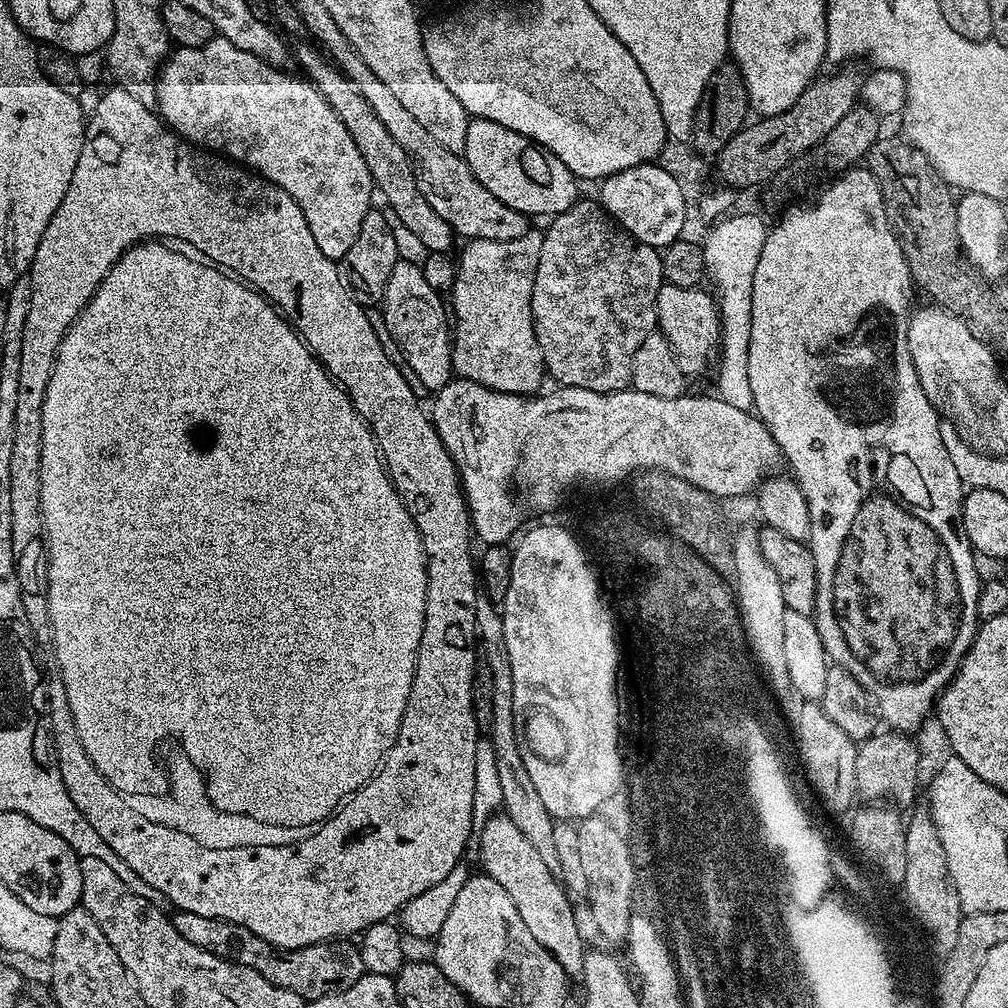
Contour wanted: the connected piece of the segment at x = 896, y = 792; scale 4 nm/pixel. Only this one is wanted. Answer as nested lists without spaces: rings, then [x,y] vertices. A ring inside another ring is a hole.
[[[880,730],[857,747],[854,782],[865,801],[887,802],[892,806],[915,802],[916,787],[920,784],[920,752],[912,739],[911,735],[895,730]]]

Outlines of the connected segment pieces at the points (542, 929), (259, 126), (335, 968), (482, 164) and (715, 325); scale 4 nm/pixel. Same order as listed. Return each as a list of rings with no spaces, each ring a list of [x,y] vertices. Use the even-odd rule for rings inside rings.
[[[507,814],[491,816],[479,829],[478,840],[479,836],[480,860],[484,863],[483,871],[490,878],[494,878],[494,882],[498,882],[498,886],[502,886],[506,894],[510,894],[510,899],[513,900],[514,906],[518,906],[518,914],[522,914],[522,922],[526,922],[530,934],[538,938],[540,945],[558,961],[567,976],[579,977],[586,945],[584,945],[584,936],[576,925],[576,912],[571,904],[573,901],[563,883],[558,879],[557,873],[550,866],[546,866],[546,862],[542,862],[542,854],[538,854],[538,850],[530,844],[530,838],[526,838],[526,834],[522,834],[522,830],[514,826],[514,822]]]
[[[213,38],[210,42],[197,48],[177,47],[164,61],[158,73],[155,107],[158,109],[160,119],[177,136],[183,136],[185,140],[197,146],[203,146],[213,153],[227,153],[233,161],[247,166],[263,179],[270,181],[271,184],[276,184],[282,190],[286,190],[286,194],[290,194],[290,198],[294,198],[294,202],[298,202],[302,214],[306,214],[306,226],[310,226],[310,234],[314,234],[314,242],[318,242],[318,250],[322,250],[322,254],[326,254],[326,258],[340,262],[350,250],[350,246],[354,246],[354,238],[358,238],[358,230],[362,227],[362,218],[366,218],[366,214],[373,207],[374,185],[370,178],[370,170],[366,170],[366,162],[362,162],[362,154],[358,150],[358,146],[354,146],[354,138],[350,138],[350,130],[346,130],[346,126],[342,126],[338,114],[334,114],[334,110],[330,110],[326,98],[317,88],[299,75],[291,76],[288,72],[280,71],[284,70],[268,64],[265,60],[258,59],[246,50],[238,50],[223,38]]]
[[[179,910],[173,911],[170,919],[178,934],[186,938],[186,942],[215,956],[222,956],[232,964],[258,970],[258,974],[262,974],[262,978],[274,986],[303,996],[305,1001],[338,994],[354,986],[354,982],[358,982],[358,978],[362,978],[365,973],[359,947],[344,938],[311,944],[305,948],[276,948],[266,942],[266,938],[258,938],[258,934],[246,930],[246,926],[238,926],[229,920],[206,918],[202,914]]]
[[[486,118],[469,119],[462,155],[474,178],[478,178],[478,182],[498,198],[498,202],[506,202],[510,210],[518,210],[526,217],[551,218],[565,212],[578,199],[577,177],[562,163],[562,158],[554,158],[554,154],[530,138],[506,130],[506,126],[498,126],[498,122]]]
[[[665,282],[658,290],[658,302],[656,303],[656,327],[664,335],[666,342],[676,355],[678,366],[685,378],[700,376],[708,368],[708,356],[715,357],[720,343],[720,309],[711,291],[703,292],[703,287],[686,289],[685,287],[672,285]]]

